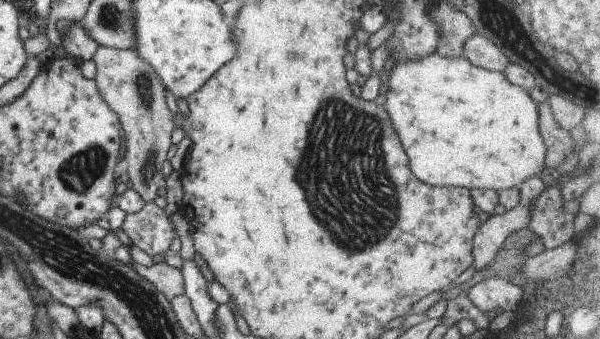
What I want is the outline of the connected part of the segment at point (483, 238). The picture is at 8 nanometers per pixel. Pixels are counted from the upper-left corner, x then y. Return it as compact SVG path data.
M530 176L526 182L522 182L519 188L518 204L510 210L504 210L503 206L494 207L494 215L481 224L472 239L472 265L475 271L489 266L491 260L499 256L504 239L517 230L529 227L530 206L534 198L543 190L543 184L539 176Z

